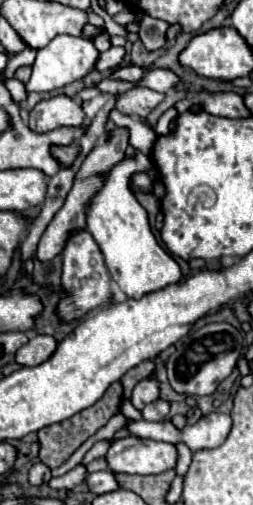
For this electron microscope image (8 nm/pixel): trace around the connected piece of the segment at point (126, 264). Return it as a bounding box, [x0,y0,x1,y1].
[88,152,182,298]

